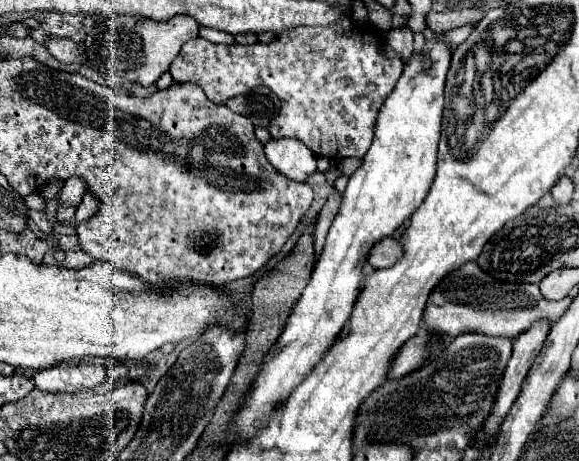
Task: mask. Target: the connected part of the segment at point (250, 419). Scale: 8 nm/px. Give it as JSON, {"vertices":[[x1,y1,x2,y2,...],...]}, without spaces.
{"vertices":[[437,34,433,40,425,42,421,52,413,52,405,62,395,90,387,96,377,114,371,148,363,156,357,172,349,178,339,214,331,224,327,244,303,298,299,298,291,318,287,320,287,330,283,330,279,346,275,346,275,350,271,350,265,358,253,388,247,392,241,410,235,414,231,442,241,436,255,434,259,420,267,418,279,400,291,394,291,390,311,372,311,366,315,366,315,362,325,354,327,346,335,342,333,338,351,316,359,294,359,282,363,280,361,268,367,262,371,246,379,242,379,238,391,236,427,196,437,166,437,142,443,120,443,88,451,62,451,50,451,44]]}

